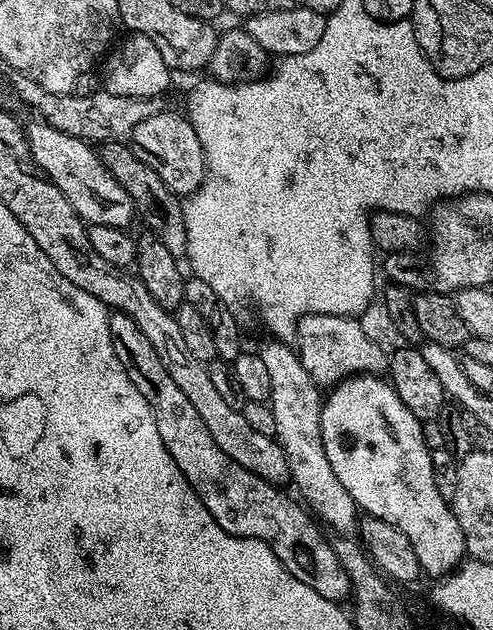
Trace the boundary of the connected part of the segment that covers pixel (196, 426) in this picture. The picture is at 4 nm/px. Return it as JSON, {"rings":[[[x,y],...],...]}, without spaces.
{"rings":[[[112,312],[109,316],[109,331],[113,339],[113,351],[117,351],[117,359],[121,359],[129,379],[133,379],[133,387],[137,387],[141,395],[145,395],[145,403],[149,403],[157,419],[157,431],[161,431],[161,439],[169,455],[173,455],[173,463],[181,467],[185,479],[191,484],[193,491],[201,499],[201,503],[205,503],[209,515],[213,515],[215,522],[226,533],[231,533],[235,537],[257,539],[271,546],[275,557],[281,559],[289,575],[301,579],[305,587],[313,587],[317,595],[336,603],[343,603],[343,600],[346,602],[351,595],[351,580],[349,575],[345,575],[345,567],[341,567],[341,559],[337,559],[330,540],[326,536],[323,538],[324,530],[317,524],[316,518],[294,496],[293,498],[286,497],[280,486],[269,484],[265,479],[253,475],[253,471],[245,471],[245,467],[233,463],[233,459],[229,459],[225,451],[221,451],[221,447],[213,443],[213,435],[209,435],[205,423],[201,423],[201,415],[197,415],[193,403],[185,399],[181,387],[177,387],[177,383],[169,379],[169,371],[165,371],[161,359],[157,359],[157,351],[149,347],[149,339],[145,339],[145,335],[141,333],[141,327],[137,327],[137,323],[129,315]]]}

